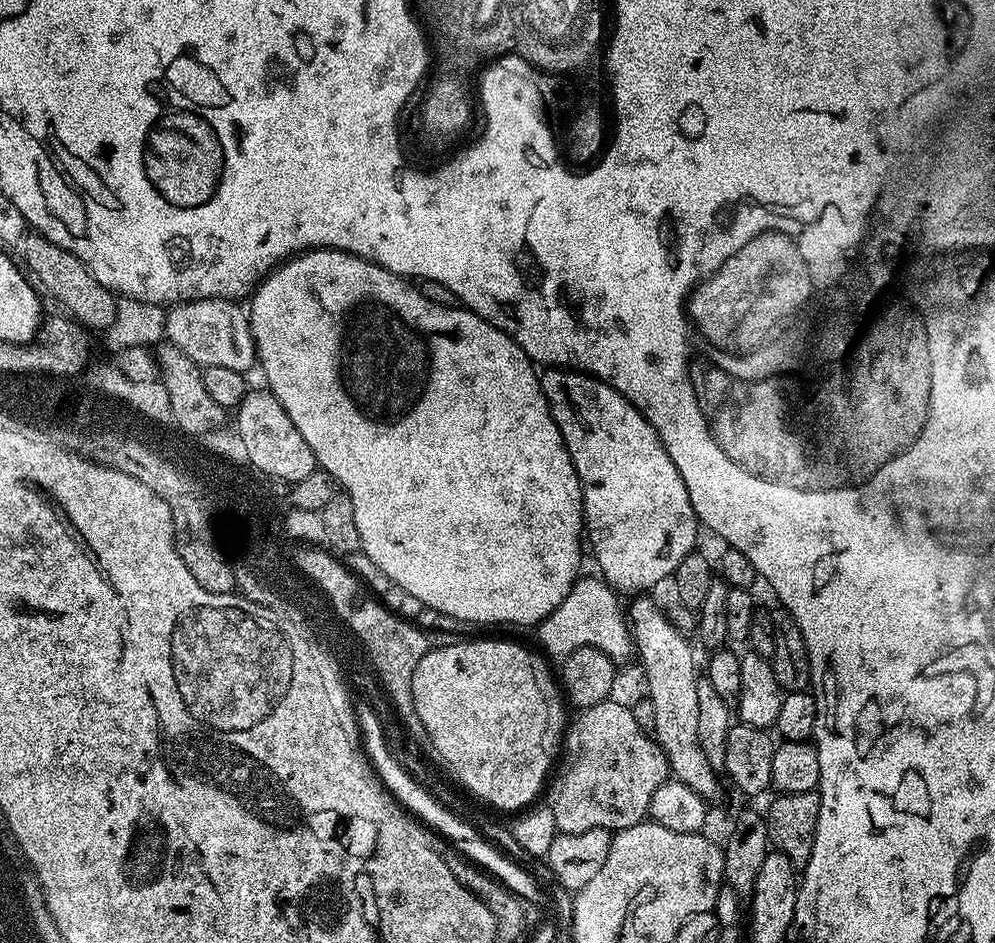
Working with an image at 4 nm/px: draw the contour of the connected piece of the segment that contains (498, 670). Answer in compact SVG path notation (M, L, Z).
M464 638L461 644L448 644L445 648L429 647L427 654L418 662L418 666L412 674L412 697L414 698L414 710L424 727L424 733L428 735L428 743L431 751L436 751L444 759L444 764L456 775L456 780L464 788L469 788L480 800L501 808L504 812L515 813L524 810L533 803L536 795L543 793L546 781L554 768L554 761L562 748L562 737L566 731L566 716L564 720L565 701L562 699L561 689L557 681L548 677L548 668L544 665L543 655L535 656L528 648L520 644L511 644L508 640L474 640Z

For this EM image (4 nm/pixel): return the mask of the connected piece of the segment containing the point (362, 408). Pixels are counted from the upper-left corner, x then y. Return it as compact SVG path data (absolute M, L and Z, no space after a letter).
M314 248L305 250L283 261L279 266L273 267L255 285L252 301L246 304L248 315L248 326L252 331L252 338L256 343L256 359L258 368L264 371L264 380L267 391L274 394L290 416L290 422L302 434L306 446L314 454L317 465L332 477L333 481L342 489L343 494L353 503L354 523L357 526L358 538L360 539L359 551L369 556L370 562L378 566L378 570L386 574L407 594L412 594L418 598L425 608L433 608L443 614L450 614L451 617L466 619L473 626L480 624L532 624L539 625L541 620L550 615L555 608L570 594L573 584L578 579L576 567L580 564L580 540L582 544L582 533L584 532L584 495L580 489L580 479L572 465L570 454L564 448L564 439L558 430L558 426L552 420L548 412L546 398L540 392L540 377L528 355L513 342L502 330L498 330L490 322L486 322L478 314L468 311L463 306L447 308L438 306L438 302L430 302L430 298L422 298L422 294L416 289L415 283L409 282L403 276L395 276L390 270L386 270L380 264L375 264L372 260L363 260L361 256L355 256L349 252L339 252L336 248Z

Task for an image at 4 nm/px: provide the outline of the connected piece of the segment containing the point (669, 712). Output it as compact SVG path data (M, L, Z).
M636 598L632 605L627 605L626 619L628 627L632 633L632 642L635 655L640 655L640 660L644 663L644 684L648 687L646 698L650 706L654 706L654 722L651 731L654 739L660 745L668 759L668 771L680 783L685 784L694 790L704 800L712 802L720 792L720 784L716 781L717 771L712 767L706 758L702 746L698 742L698 696L696 694L696 660L692 657L692 648L684 641L685 636L672 622L667 615L660 613L660 608L648 598Z

